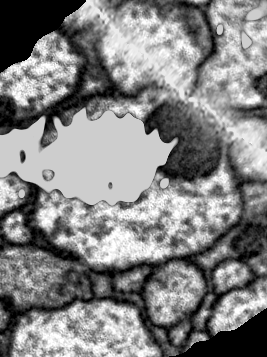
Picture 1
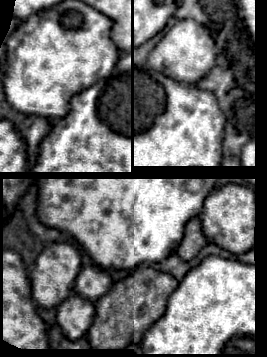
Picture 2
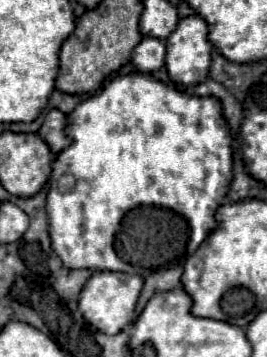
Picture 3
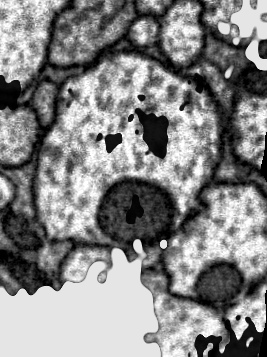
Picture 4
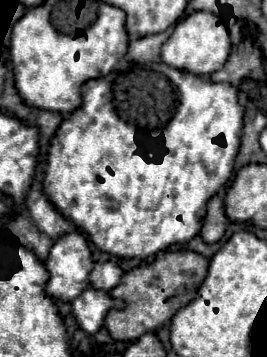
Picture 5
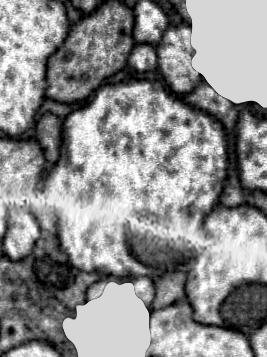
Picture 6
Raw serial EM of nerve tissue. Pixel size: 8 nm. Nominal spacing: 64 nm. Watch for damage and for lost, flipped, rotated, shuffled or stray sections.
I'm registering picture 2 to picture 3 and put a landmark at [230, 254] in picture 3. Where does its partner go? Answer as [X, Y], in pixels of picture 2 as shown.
[65, 68]

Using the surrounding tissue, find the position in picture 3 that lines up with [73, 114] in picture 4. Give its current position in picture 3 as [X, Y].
[83, 143]

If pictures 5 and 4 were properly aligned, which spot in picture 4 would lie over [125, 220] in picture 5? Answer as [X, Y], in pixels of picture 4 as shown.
[133, 90]

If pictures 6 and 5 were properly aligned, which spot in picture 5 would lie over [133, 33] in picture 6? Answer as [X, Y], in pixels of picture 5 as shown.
[109, 300]

